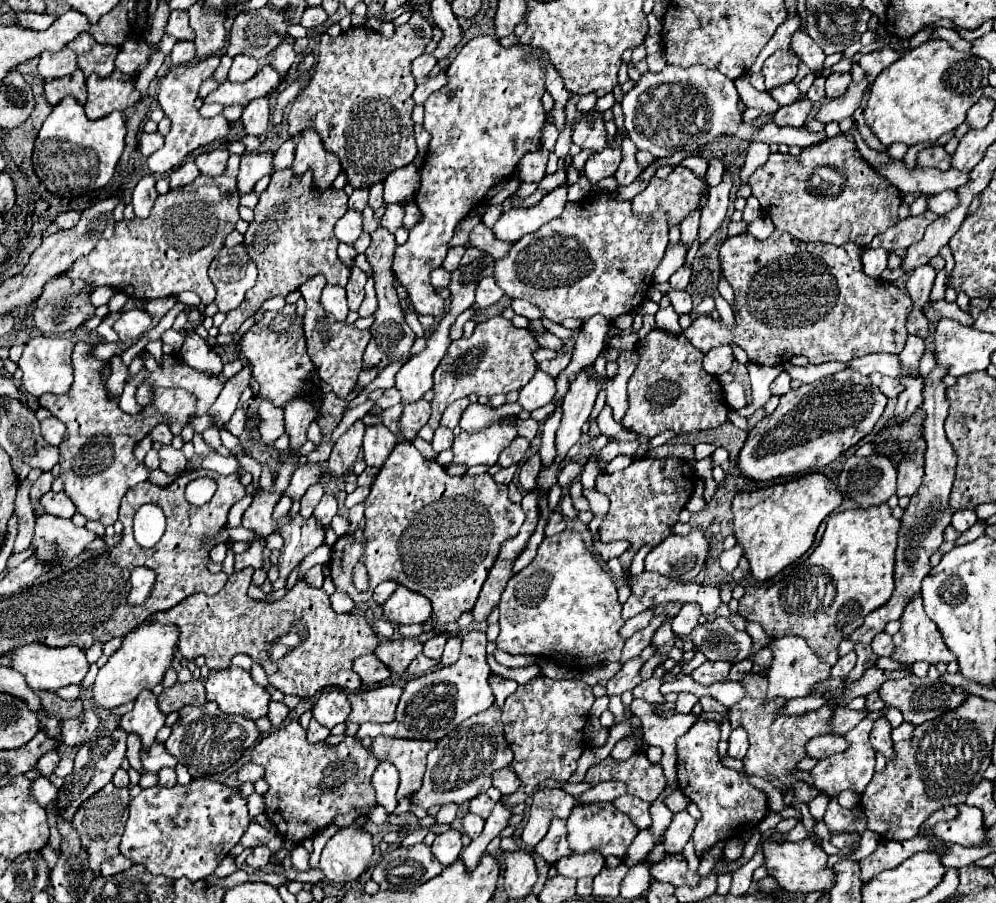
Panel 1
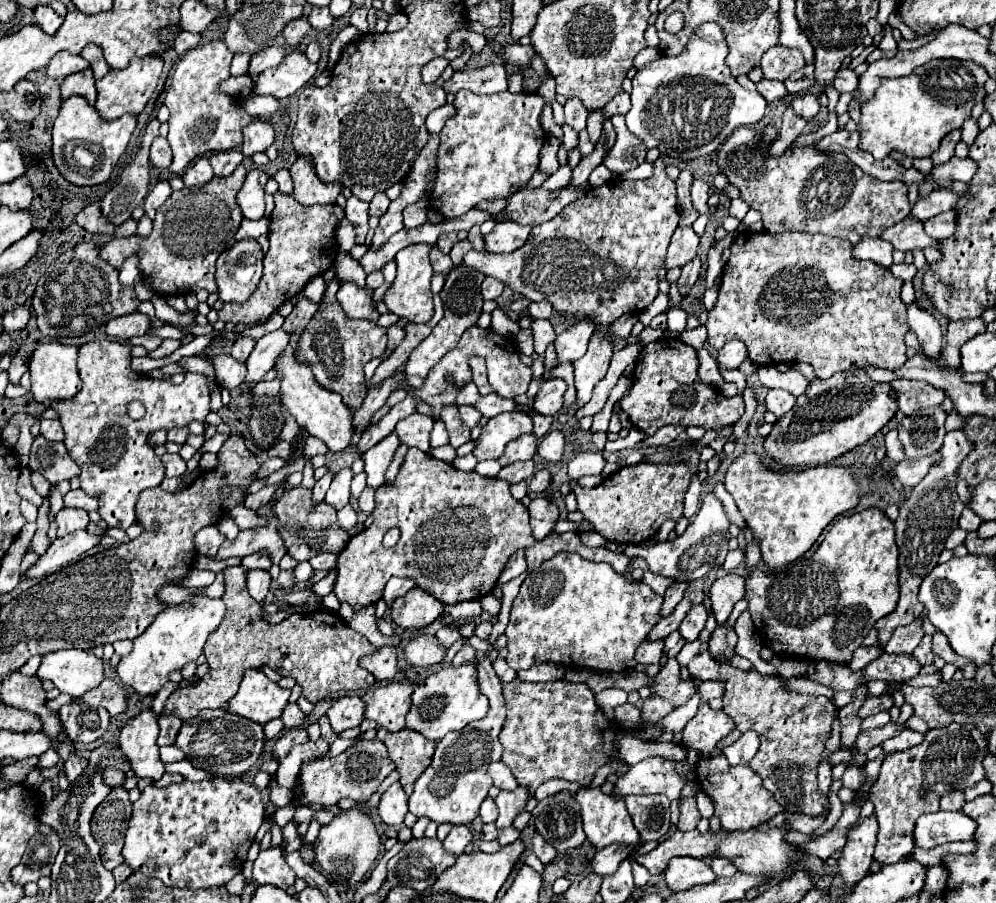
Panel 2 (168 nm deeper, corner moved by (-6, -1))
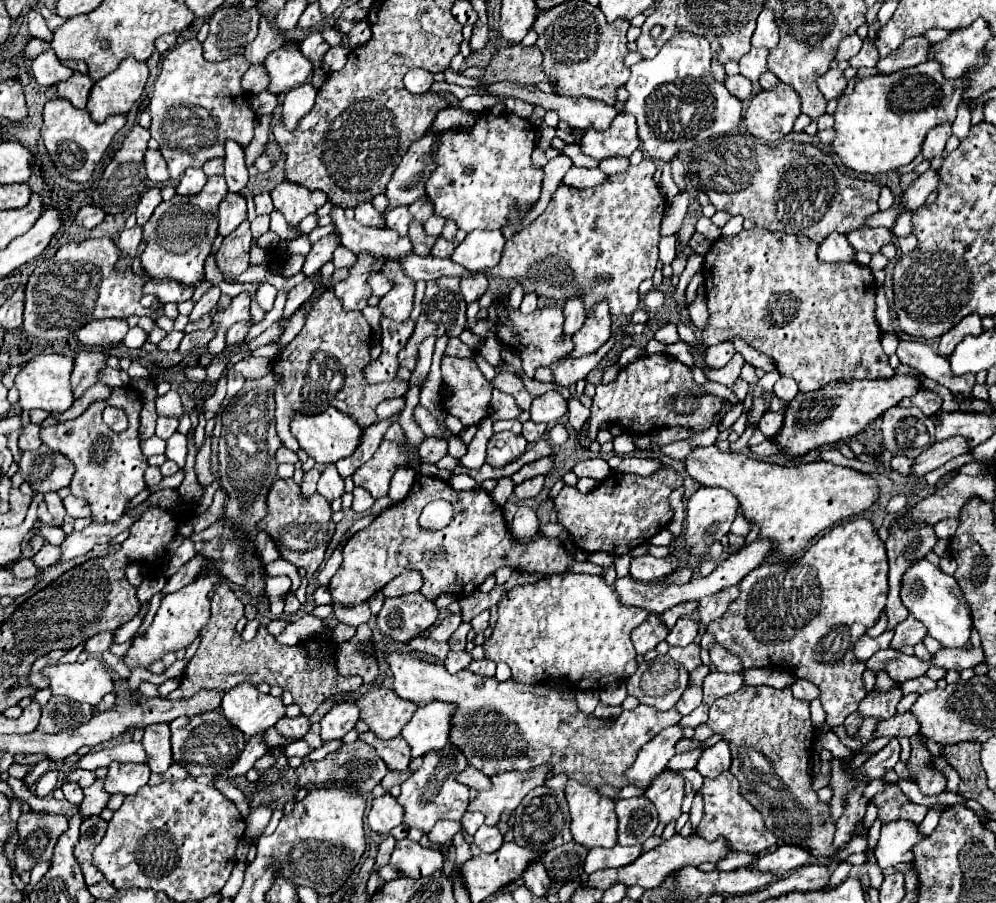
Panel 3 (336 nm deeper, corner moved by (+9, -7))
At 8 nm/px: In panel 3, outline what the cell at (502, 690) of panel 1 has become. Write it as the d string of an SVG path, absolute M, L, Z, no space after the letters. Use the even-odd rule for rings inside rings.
M483 658L483 660L473 660L469 664L469 670L479 674L479 676L495 676L495 662Z

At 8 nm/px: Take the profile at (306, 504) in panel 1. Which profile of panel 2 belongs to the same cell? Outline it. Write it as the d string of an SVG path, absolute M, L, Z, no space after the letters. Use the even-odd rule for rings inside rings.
M330 470L326 476L322 476L316 484L314 484L314 496L312 496L312 500L314 502L320 502L320 500L324 500L324 496L326 496L326 490L328 490L328 486L330 486L330 482L332 482L332 478L334 478L334 472Z

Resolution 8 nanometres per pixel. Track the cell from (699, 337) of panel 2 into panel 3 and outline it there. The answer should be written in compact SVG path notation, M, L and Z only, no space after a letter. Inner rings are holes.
M721 342L715 346L707 346L705 348L705 362L709 368L723 368L735 354L733 342Z

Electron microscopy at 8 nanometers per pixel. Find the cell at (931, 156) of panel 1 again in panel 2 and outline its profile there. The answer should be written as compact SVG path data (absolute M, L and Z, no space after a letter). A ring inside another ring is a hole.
M960 128L952 130L952 134L948 134L948 138L944 138L944 142L940 142L940 148L936 152L932 152L932 160L934 164L944 164L954 156L954 146L960 142Z

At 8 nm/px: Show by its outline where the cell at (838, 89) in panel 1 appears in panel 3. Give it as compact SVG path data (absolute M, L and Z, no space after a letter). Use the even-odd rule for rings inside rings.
M831 68L823 76L817 78L817 86L819 86L821 94L827 100L839 98L841 92L843 92L843 88L845 88L845 84L847 84L847 80L845 80L845 76L843 76L843 72L839 68Z

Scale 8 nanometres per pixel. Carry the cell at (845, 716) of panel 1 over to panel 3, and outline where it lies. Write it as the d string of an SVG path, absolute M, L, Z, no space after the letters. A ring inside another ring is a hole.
M893 688L891 692L887 694L879 694L879 692L869 692L865 696L865 700L861 700L859 704L859 710L863 718L867 716L873 716L877 720L887 720L889 716L895 716L895 706L897 702L903 698L903 692L901 688Z

